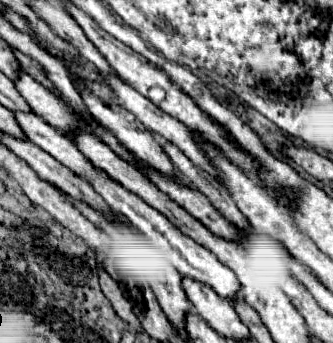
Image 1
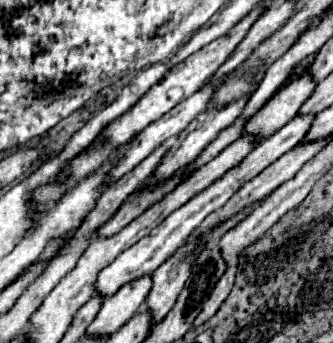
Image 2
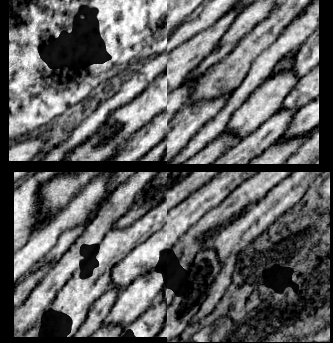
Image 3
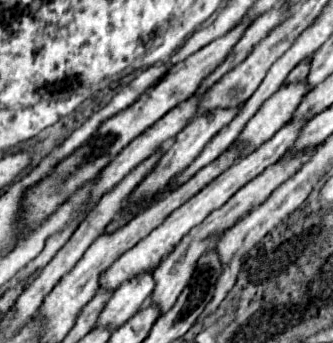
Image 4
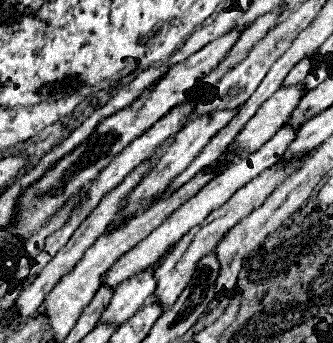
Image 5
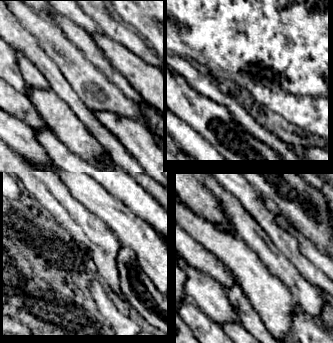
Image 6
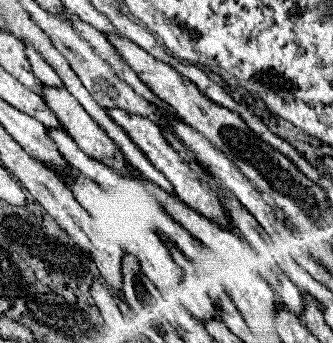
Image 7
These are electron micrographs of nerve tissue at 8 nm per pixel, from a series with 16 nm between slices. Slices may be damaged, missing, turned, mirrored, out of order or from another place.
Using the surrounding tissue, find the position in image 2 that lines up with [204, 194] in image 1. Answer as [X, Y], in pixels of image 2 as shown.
[128, 194]

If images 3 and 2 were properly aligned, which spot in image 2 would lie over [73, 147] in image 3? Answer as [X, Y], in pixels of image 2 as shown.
[65, 158]

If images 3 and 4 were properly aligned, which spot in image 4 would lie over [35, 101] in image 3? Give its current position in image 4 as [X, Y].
[27, 112]

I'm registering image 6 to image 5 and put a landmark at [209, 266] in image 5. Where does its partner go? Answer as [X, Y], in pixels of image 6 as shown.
[125, 257]

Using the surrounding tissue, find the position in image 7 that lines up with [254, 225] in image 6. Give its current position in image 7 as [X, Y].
[251, 220]

